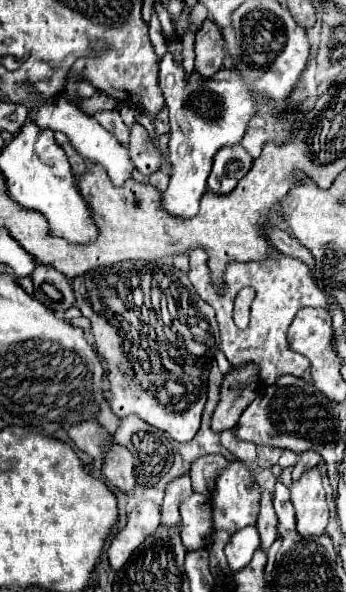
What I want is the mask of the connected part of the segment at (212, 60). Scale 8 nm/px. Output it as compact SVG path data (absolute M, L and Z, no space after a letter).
M210 19L204 21L202 29L196 33L196 71L204 77L214 75L222 63L224 63L224 51L222 51L224 39L216 23Z

